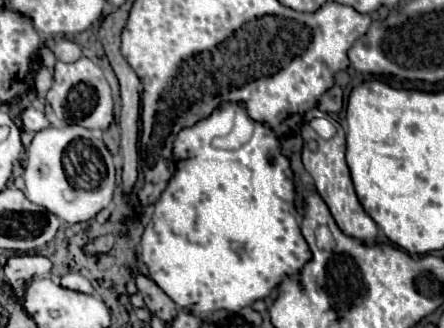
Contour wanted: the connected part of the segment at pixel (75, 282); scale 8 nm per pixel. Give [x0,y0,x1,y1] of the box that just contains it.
[61,273,93,293]

